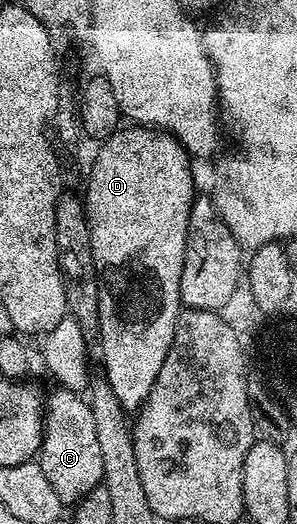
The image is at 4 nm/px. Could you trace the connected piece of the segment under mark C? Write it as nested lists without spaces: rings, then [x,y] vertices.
[[[62,386],[46,396],[45,431],[37,462],[64,506],[71,507],[103,479],[103,458],[90,402]]]

